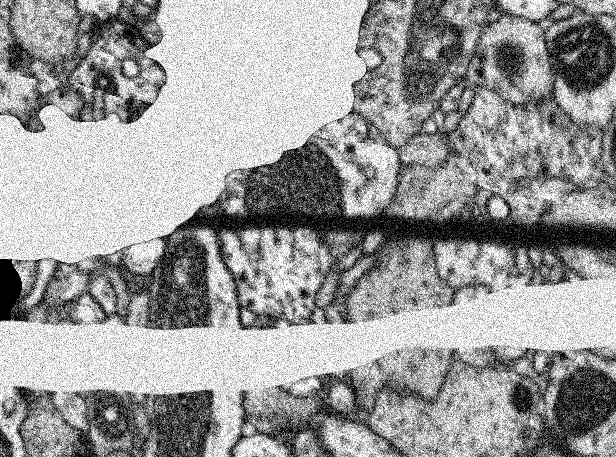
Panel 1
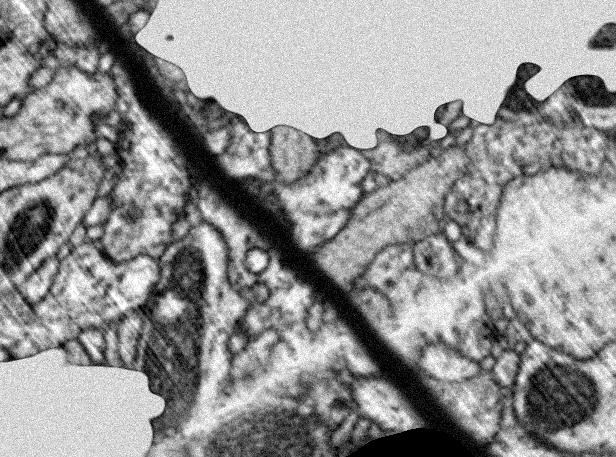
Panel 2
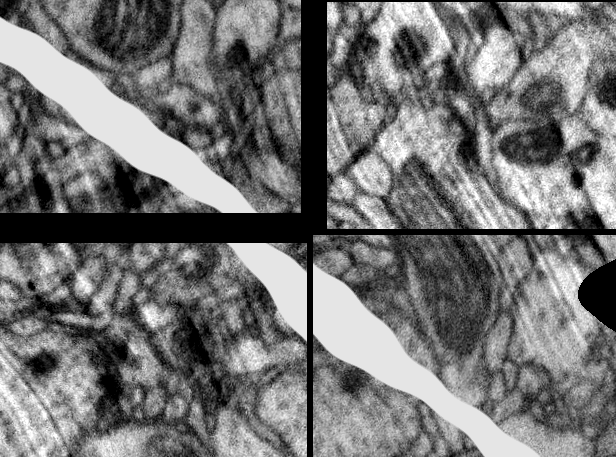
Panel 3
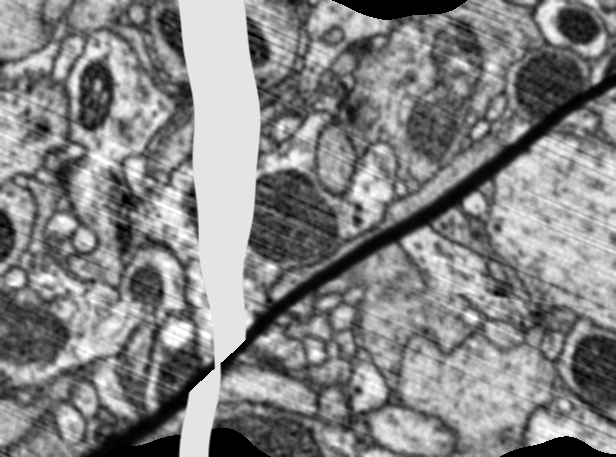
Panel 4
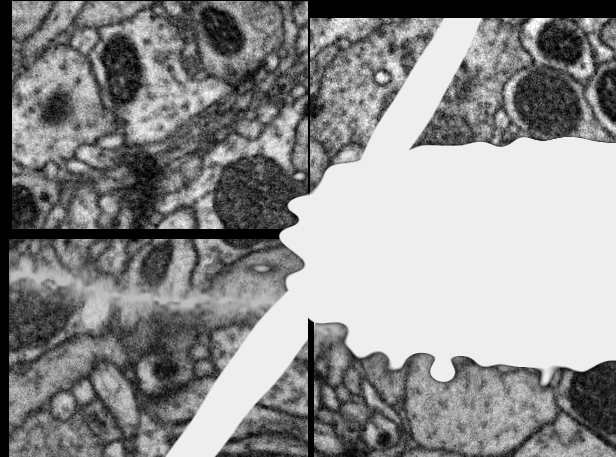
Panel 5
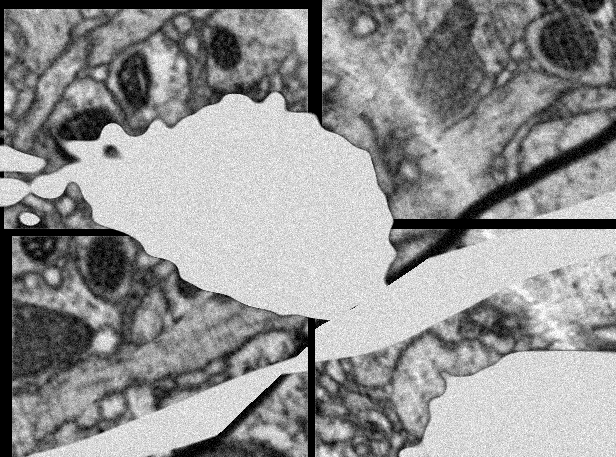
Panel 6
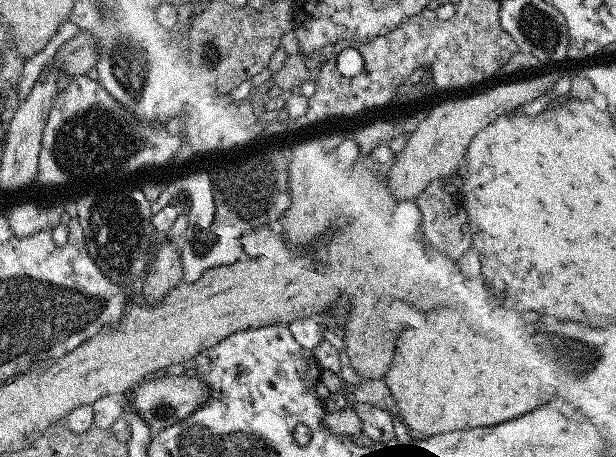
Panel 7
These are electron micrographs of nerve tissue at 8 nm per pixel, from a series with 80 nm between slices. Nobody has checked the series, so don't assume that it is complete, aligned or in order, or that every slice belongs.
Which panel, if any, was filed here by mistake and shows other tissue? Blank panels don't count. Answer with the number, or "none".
3

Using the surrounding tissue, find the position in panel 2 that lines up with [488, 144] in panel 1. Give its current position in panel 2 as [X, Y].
[488, 156]

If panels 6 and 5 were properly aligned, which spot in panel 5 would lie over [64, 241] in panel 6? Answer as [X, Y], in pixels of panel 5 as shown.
[40, 211]

